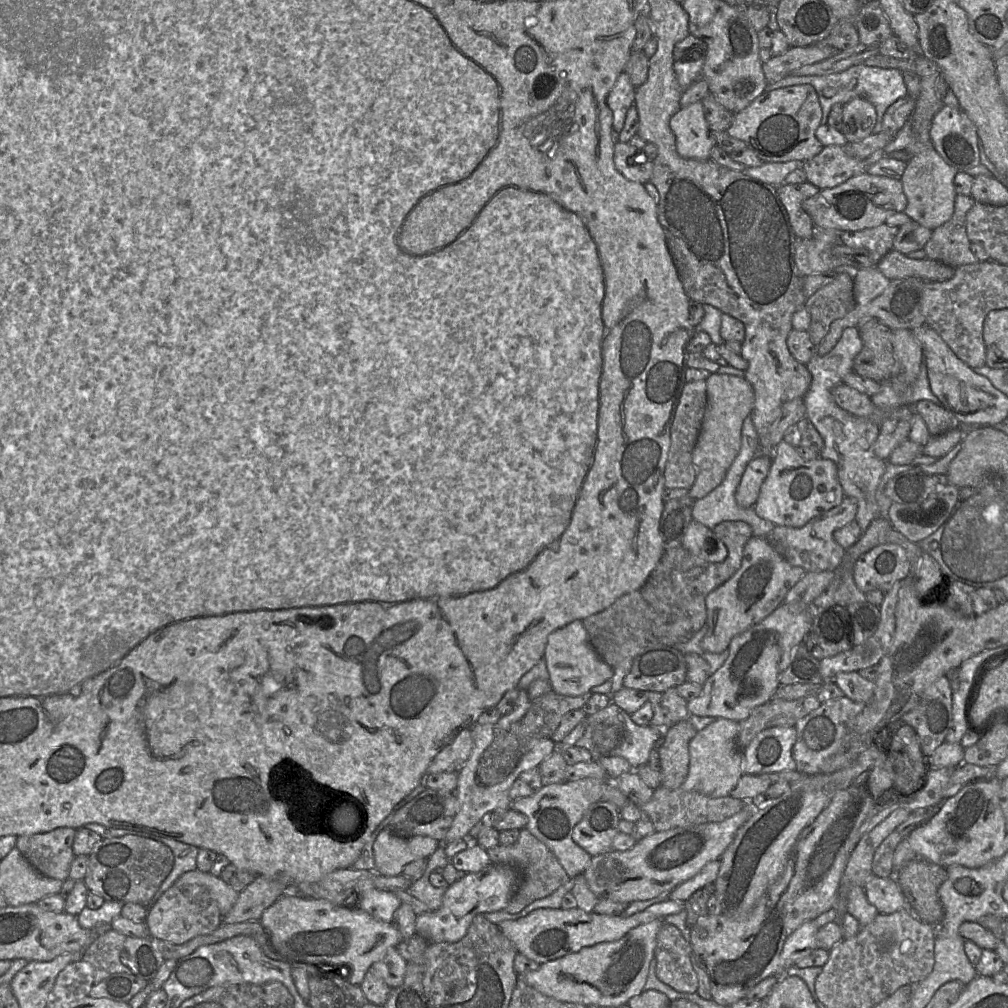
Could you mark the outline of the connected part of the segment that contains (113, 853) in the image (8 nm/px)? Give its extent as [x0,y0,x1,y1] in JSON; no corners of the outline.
[83,833,174,907]

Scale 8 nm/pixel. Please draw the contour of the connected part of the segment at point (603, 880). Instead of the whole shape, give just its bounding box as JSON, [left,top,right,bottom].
[583,803,753,904]

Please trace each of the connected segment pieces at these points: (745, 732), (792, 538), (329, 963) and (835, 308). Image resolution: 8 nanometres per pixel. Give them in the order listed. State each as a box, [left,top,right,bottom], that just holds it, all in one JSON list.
[[737,696,821,751],[765,496,856,572],[259,891,401,985],[804,273,856,346]]

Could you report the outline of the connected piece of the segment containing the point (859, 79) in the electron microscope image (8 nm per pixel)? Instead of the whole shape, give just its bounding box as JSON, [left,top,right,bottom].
[765,64,907,134]

